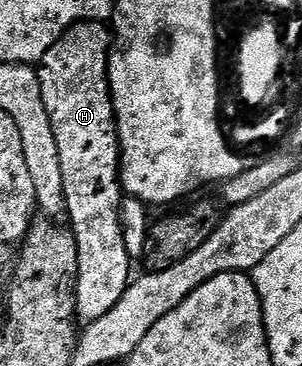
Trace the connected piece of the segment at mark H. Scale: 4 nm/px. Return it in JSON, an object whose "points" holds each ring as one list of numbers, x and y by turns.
{"points":[[99,20,76,22,57,40,49,52,45,52,38,67,41,92,49,120,53,124,53,134,61,156,63,173,63,197,65,212,71,216,69,228,77,240,79,249,79,280,77,282,78,321,86,324,101,320,105,312,117,305,117,300,125,296,133,281,131,258,125,246,123,235,123,200,125,191,121,181,121,151,119,149,119,124,115,120,115,105,111,99,111,82,107,79,107,67,111,60,111,34]]}

